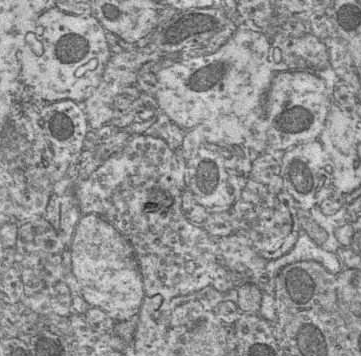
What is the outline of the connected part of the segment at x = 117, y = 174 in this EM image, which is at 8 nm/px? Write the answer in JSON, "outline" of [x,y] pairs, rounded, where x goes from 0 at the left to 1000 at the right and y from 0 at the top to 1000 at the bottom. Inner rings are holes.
{"outline":[[[421,379],[366,382],[349,407],[321,433],[288,447],[280,463],[235,506],[224,508],[208,528],[208,556],[227,604],[266,601],[305,624],[363,685],[385,758],[393,775],[399,831],[443,829],[454,846],[474,846],[479,834],[518,829],[562,809],[587,809],[593,772],[598,770],[598,742],[607,739],[587,705],[579,657],[560,635],[526,626],[507,604],[501,570],[504,542],[482,506],[479,421],[446,388]]]}

